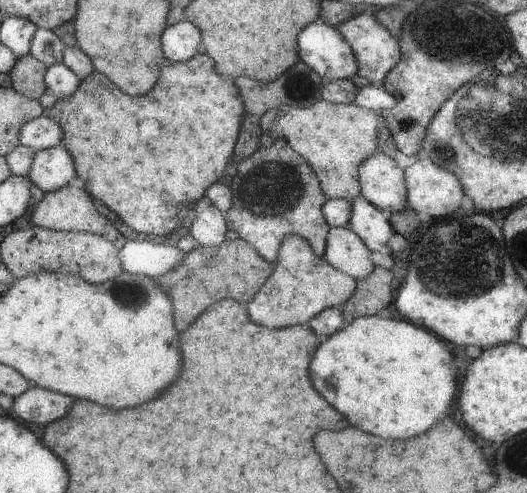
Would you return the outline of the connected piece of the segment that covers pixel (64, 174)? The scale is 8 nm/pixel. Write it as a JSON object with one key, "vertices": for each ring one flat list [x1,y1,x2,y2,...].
{"vertices":[[61,144,45,150,36,151,30,172,35,187,46,193,61,190,69,184,77,183,75,160]]}

